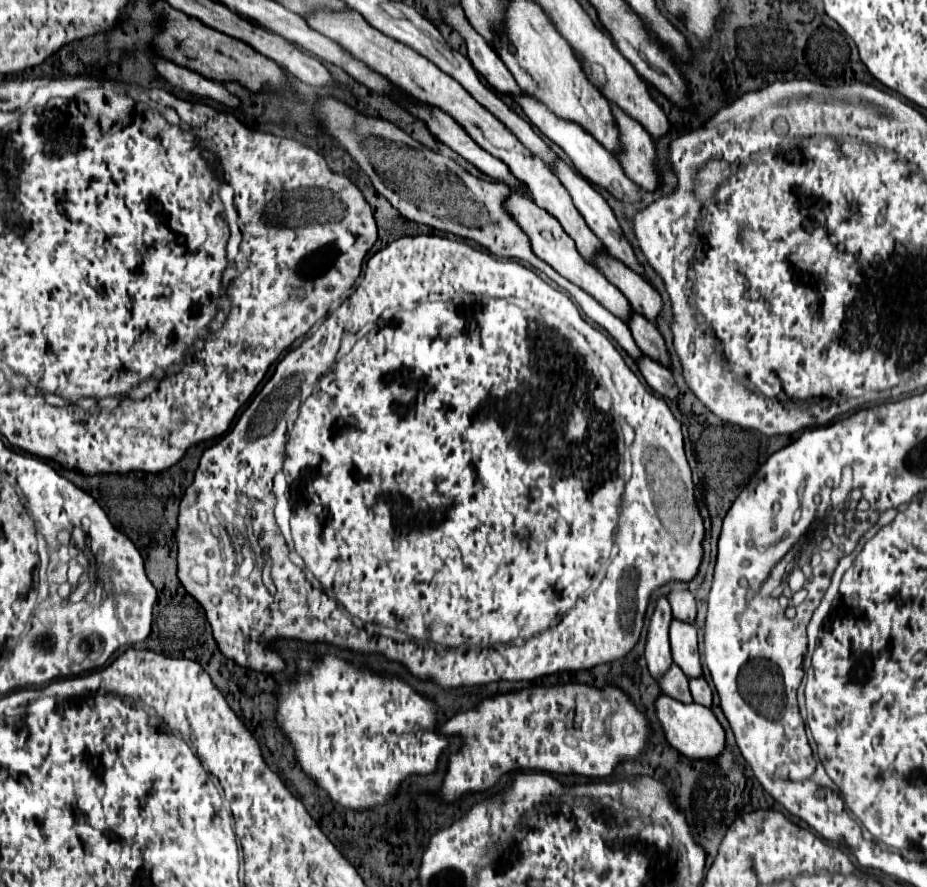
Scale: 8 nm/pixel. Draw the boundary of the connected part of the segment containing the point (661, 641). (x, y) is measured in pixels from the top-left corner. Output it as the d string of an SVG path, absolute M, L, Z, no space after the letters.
M662 596L650 618L646 654L644 654L648 662L648 670L656 680L660 680L660 674L664 674L664 668L672 666L672 654L670 654L670 642L668 642L670 622L672 622L672 610L668 600Z

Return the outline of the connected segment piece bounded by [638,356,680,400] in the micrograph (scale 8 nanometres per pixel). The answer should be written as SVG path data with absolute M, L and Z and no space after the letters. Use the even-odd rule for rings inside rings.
M642 356L642 360L638 362L638 368L642 372L642 376L646 378L648 386L658 392L660 396L664 398L670 398L670 400L678 400L680 392L678 392L678 386L672 378L672 372L664 366L660 366L658 362L650 360L648 356Z

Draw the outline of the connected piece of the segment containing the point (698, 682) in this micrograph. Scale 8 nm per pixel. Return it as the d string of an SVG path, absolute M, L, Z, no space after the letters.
M692 678L690 680L690 690L692 690L694 702L712 708L712 690L710 690L710 686L704 678Z

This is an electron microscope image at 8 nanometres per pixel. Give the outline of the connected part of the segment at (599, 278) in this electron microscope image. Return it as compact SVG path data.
M512 194L506 200L506 210L516 218L516 222L520 224L520 228L530 236L532 242L532 250L538 258L542 258L544 262L548 262L558 274L562 274L566 280L570 280L572 284L580 286L584 292L592 294L596 298L596 302L600 302L608 312L612 312L614 316L618 316L620 320L624 320L624 314L628 314L628 310L632 310L628 298L624 298L624 294L610 284L604 274L600 274L600 270L596 270L596 266L592 266L590 262L584 262L584 258L580 258L572 238L568 238L568 234L564 234L564 228L560 226L560 222L548 214L546 210L542 210L540 206L536 206L536 202L532 198L524 198L520 194Z

